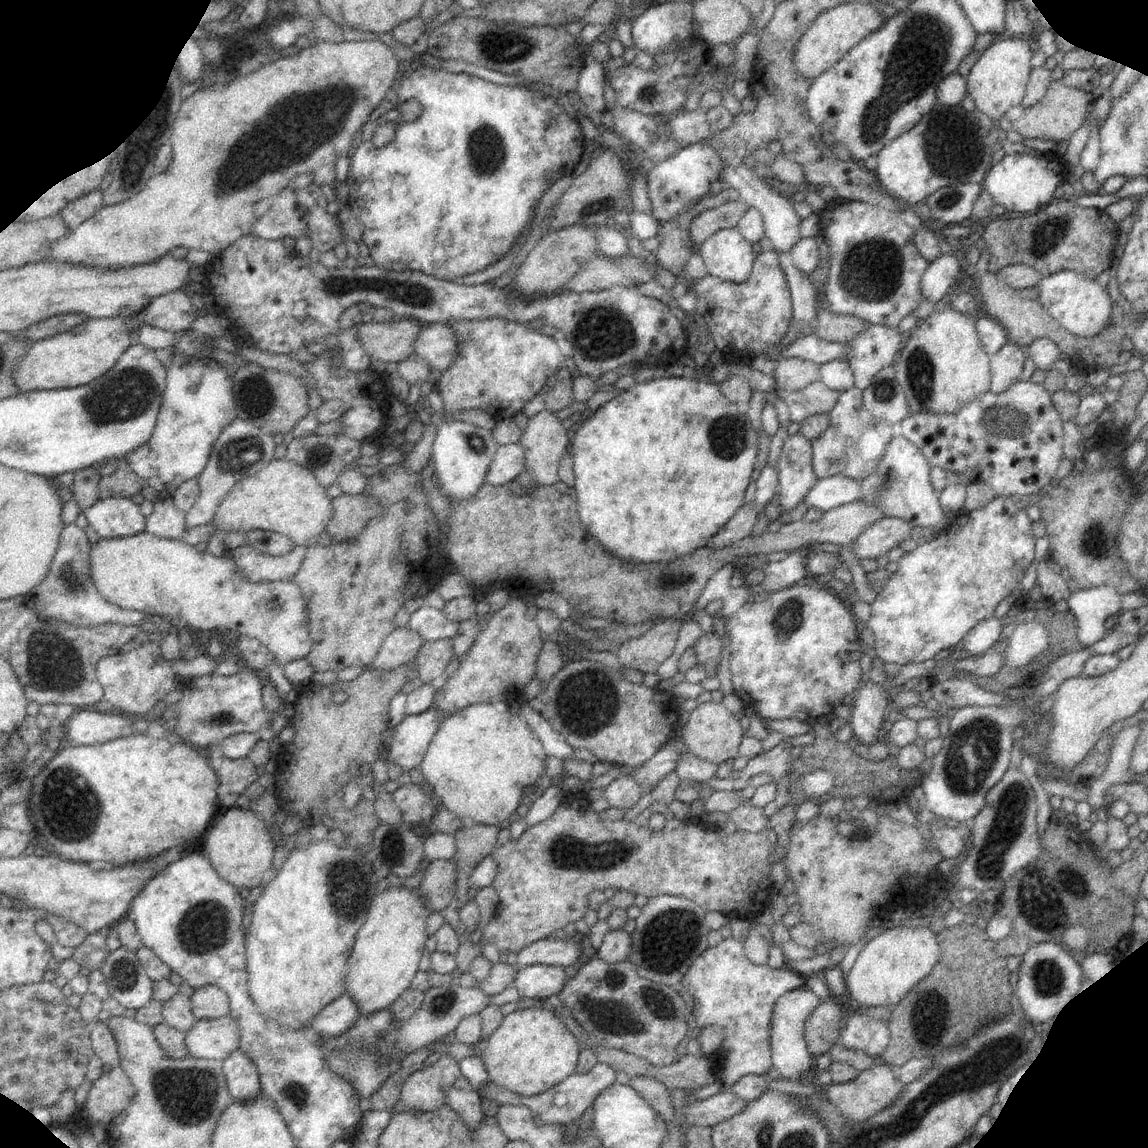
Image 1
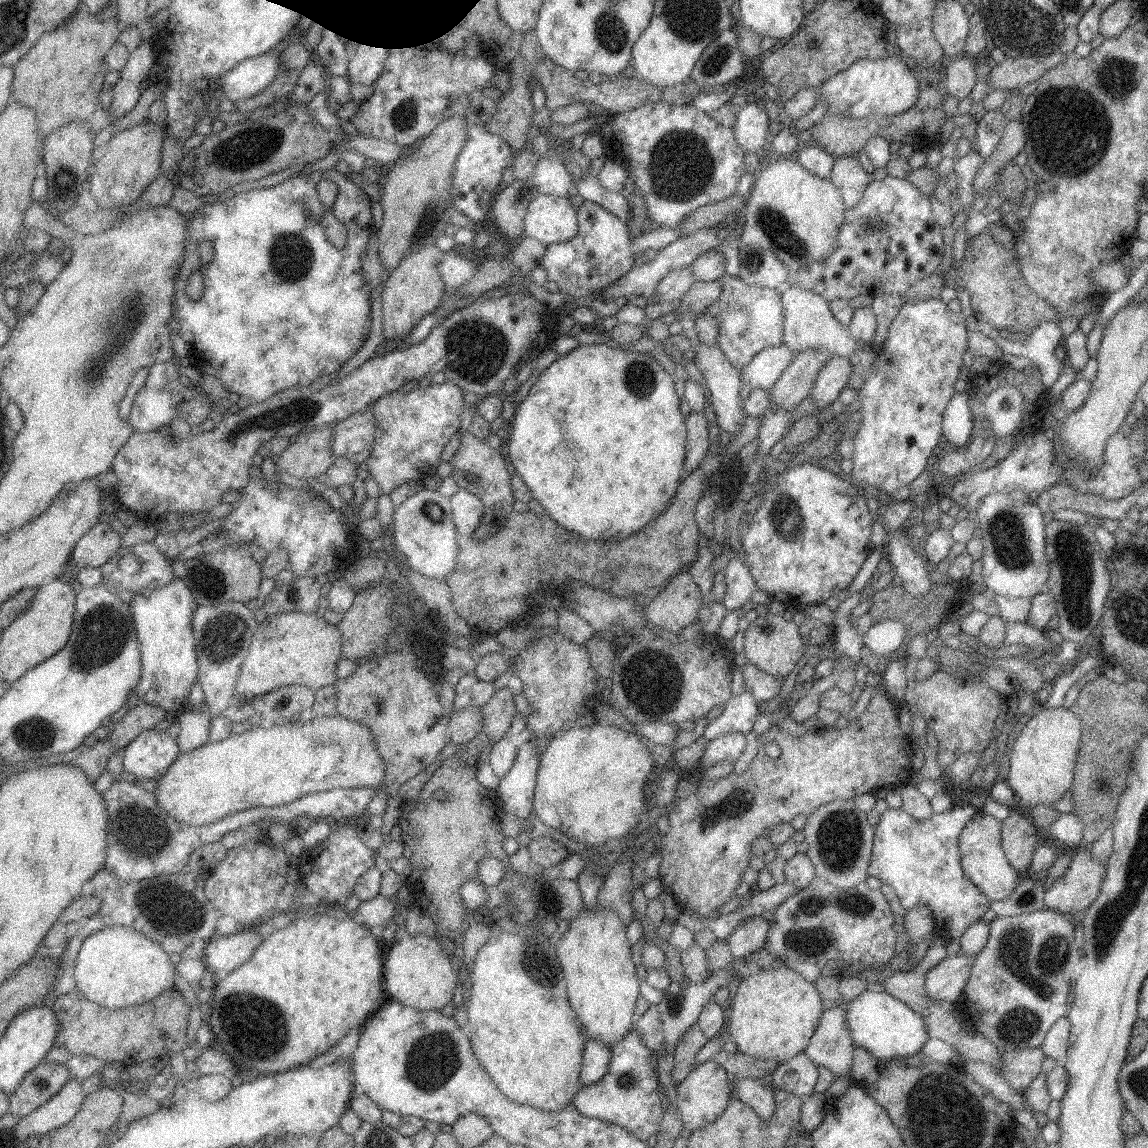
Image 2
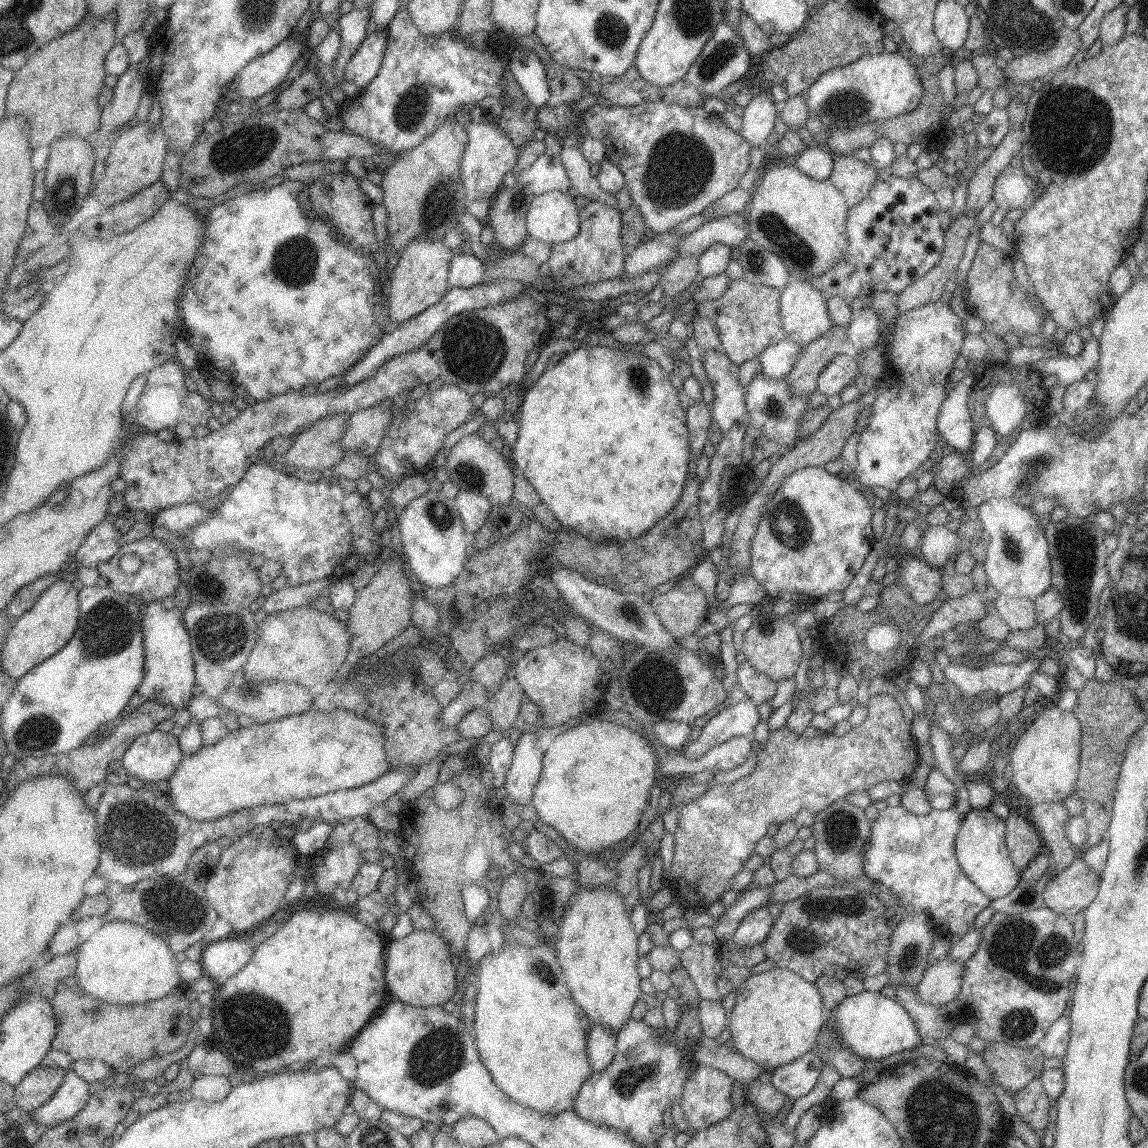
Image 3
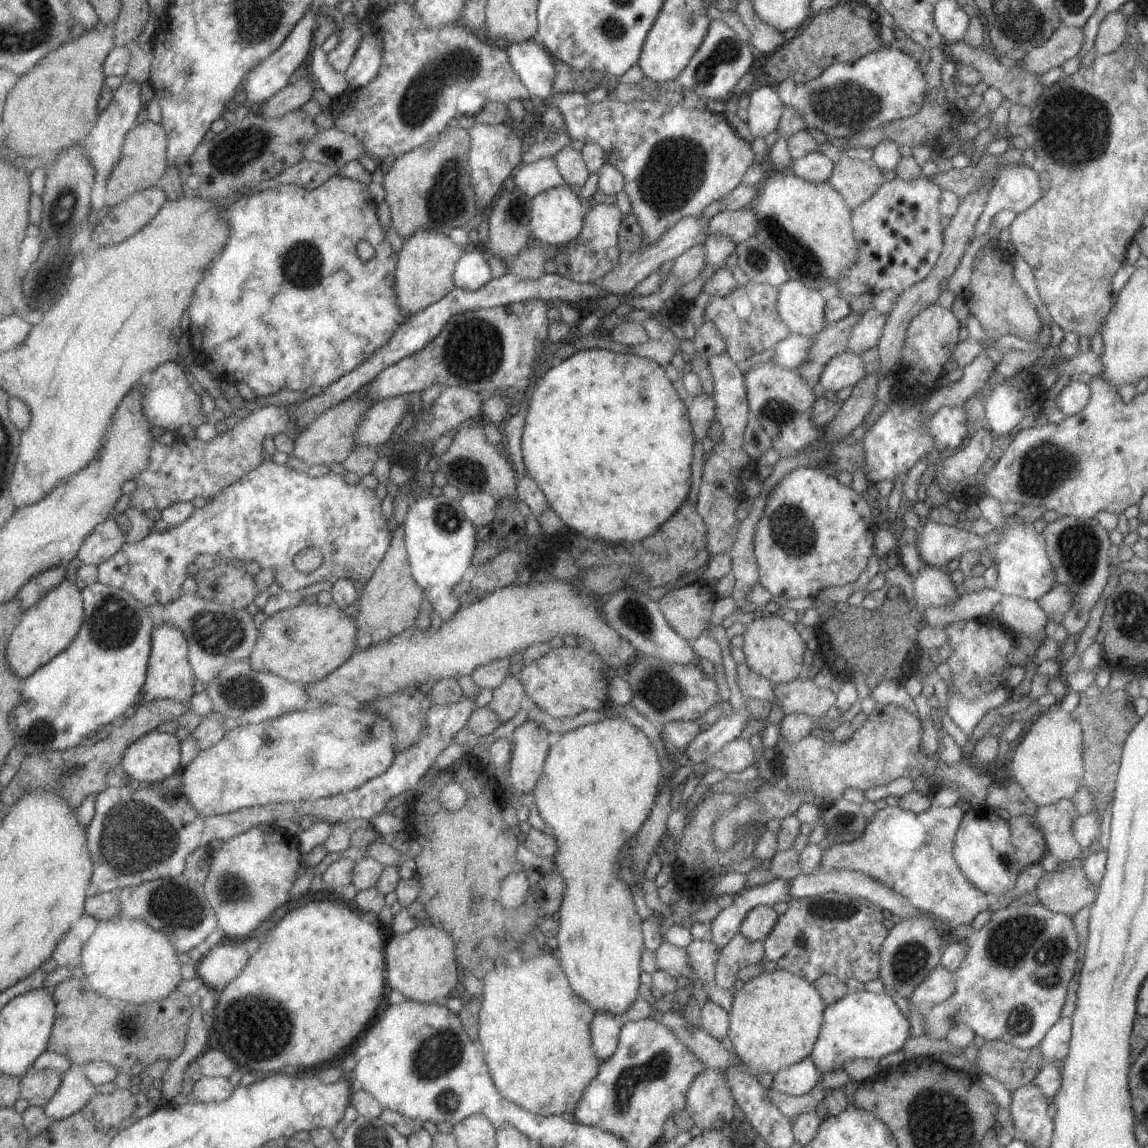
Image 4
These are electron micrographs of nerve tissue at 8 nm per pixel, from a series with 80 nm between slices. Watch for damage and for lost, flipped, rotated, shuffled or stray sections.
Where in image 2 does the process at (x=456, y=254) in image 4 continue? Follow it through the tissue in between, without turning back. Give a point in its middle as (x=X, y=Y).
(x=415, y=287)

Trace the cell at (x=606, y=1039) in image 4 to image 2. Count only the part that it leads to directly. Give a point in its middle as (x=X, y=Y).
(x=596, y=1056)

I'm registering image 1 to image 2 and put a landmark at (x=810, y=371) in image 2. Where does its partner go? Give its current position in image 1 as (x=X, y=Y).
(x=880, y=515)

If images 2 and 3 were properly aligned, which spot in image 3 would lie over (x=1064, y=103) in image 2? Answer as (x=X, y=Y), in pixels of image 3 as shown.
(x=1064, y=103)

